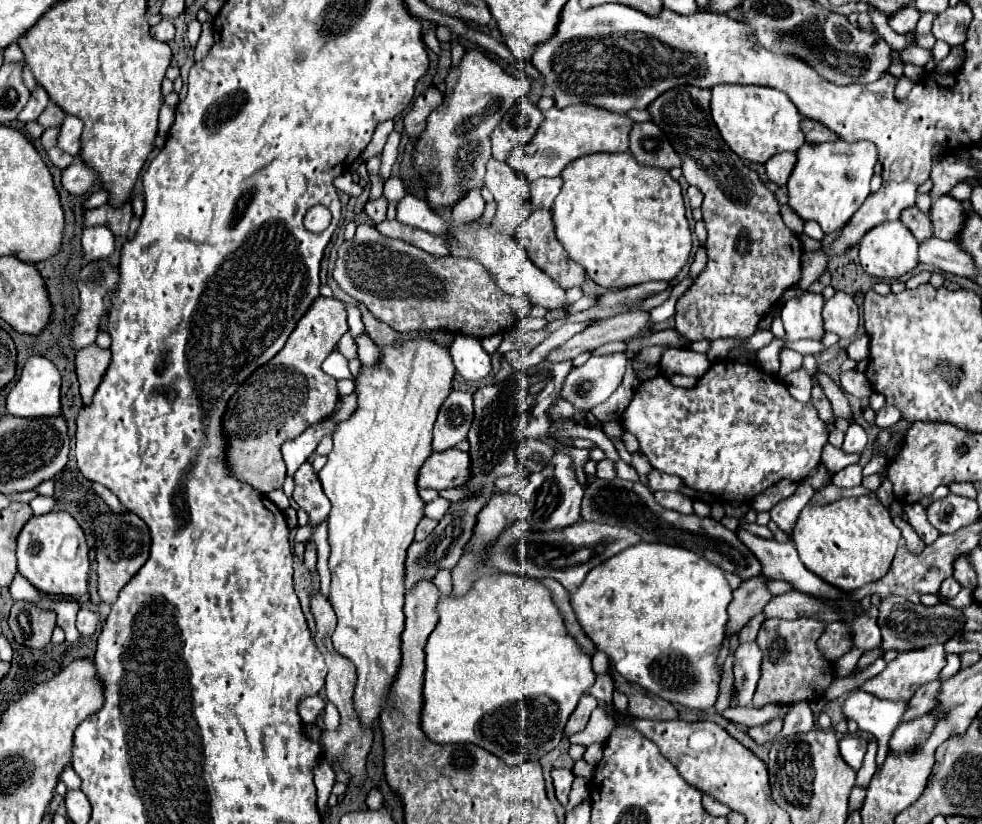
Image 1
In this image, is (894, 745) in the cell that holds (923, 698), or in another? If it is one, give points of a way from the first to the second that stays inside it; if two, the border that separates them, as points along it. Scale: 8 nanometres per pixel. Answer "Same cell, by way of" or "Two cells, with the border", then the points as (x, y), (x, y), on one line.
Two cells, with the border (902, 722), (910, 722), (911, 720), (916, 720), (923, 714), (931, 712)

